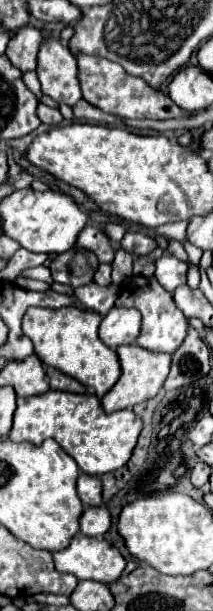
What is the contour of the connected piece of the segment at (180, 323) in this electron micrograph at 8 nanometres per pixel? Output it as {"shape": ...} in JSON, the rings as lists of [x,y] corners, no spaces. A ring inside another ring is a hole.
{"shape":[[[134,277],[118,295],[116,305],[134,307],[142,313],[142,333],[136,343],[148,351],[172,355],[182,345],[182,341],[188,333],[188,321],[186,321],[184,313],[180,313],[180,309],[174,305],[172,293],[162,289],[154,277]]]}

